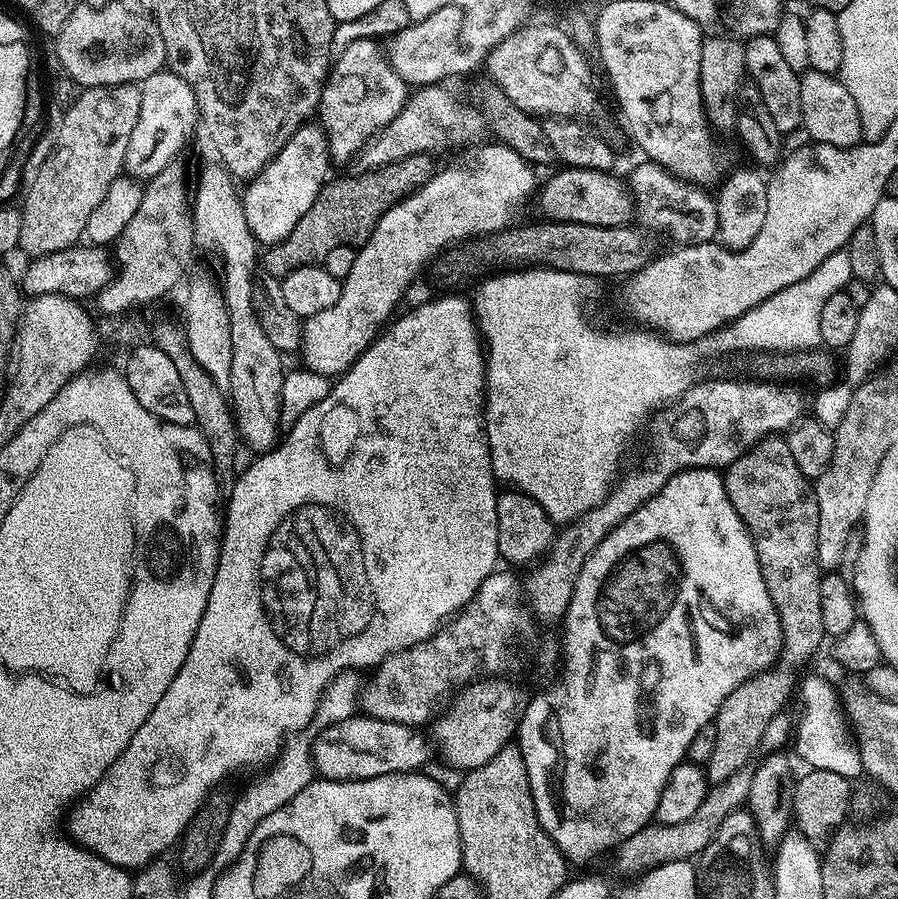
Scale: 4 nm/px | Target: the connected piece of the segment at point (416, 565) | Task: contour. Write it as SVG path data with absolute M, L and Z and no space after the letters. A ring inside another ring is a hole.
M444 296L441 300L428 300L410 309L405 316L399 316L329 387L326 398L322 398L318 406L306 410L306 414L302 414L302 418L287 429L277 447L257 455L256 461L237 475L226 496L220 564L214 574L214 586L210 590L202 622L198 622L198 630L190 642L186 662L182 662L182 670L178 670L174 682L170 682L170 690L162 694L150 718L138 726L134 738L130 738L130 746L126 746L124 753L113 762L110 770L106 770L104 777L75 801L74 807L67 813L67 835L81 849L125 870L139 870L150 861L163 857L164 851L183 837L186 826L209 792L223 785L220 783L231 772L247 764L263 765L271 761L287 737L307 726L310 718L314 718L324 688L338 673L345 672L347 668L375 669L392 653L430 638L441 624L468 605L478 586L486 582L491 572L497 571L500 560L496 505L498 481L492 473L488 436L484 432L486 352L482 347L473 305L469 301L467 304L460 296Z

